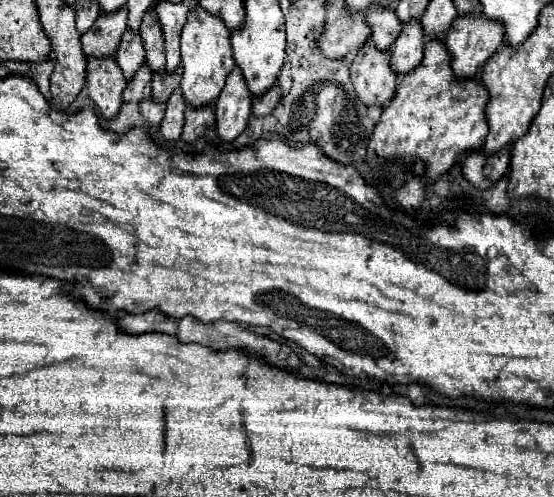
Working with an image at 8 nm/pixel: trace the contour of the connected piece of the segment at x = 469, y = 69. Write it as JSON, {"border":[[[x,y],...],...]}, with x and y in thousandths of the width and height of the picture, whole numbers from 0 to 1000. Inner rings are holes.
{"border":[[[827,32],[801,80],[816,113],[812,137],[827,161],[856,157],[906,93],[906,56],[863,32]]]}

